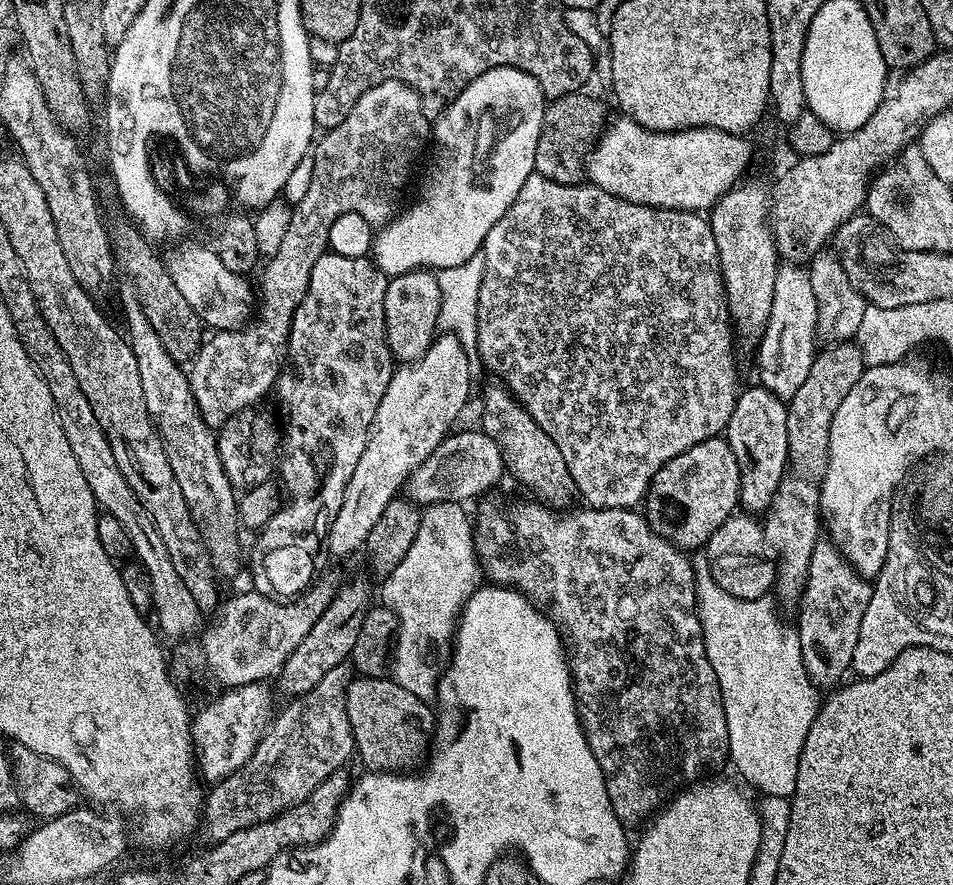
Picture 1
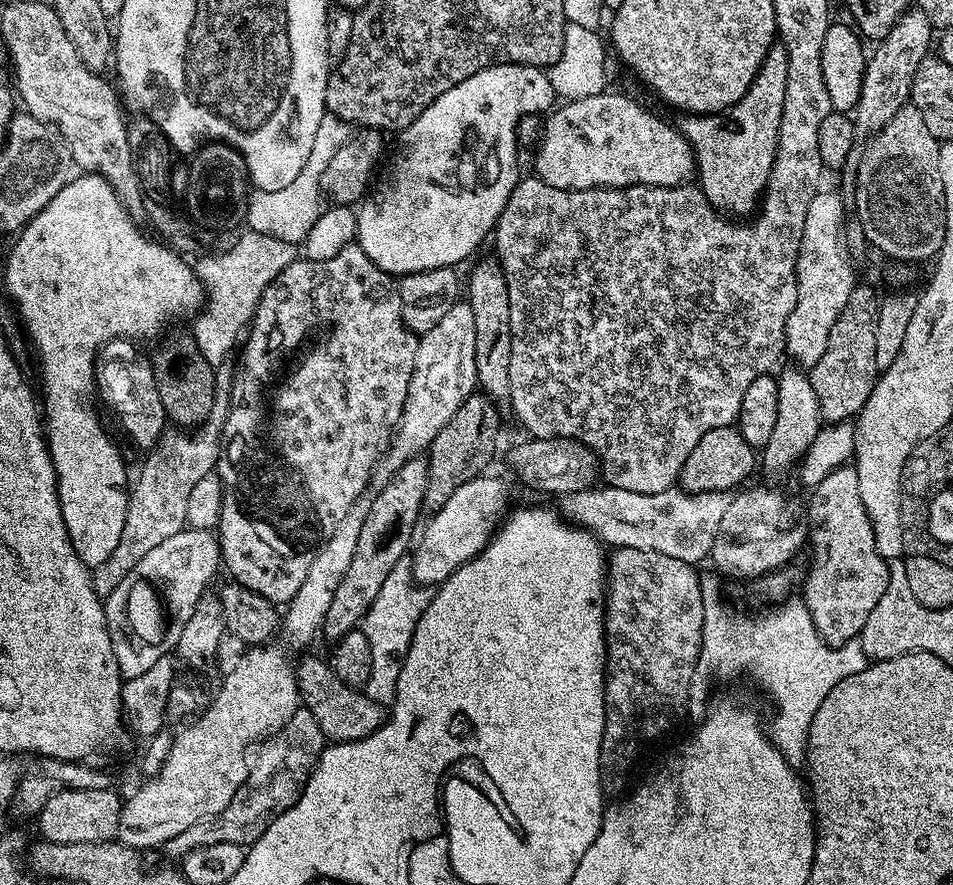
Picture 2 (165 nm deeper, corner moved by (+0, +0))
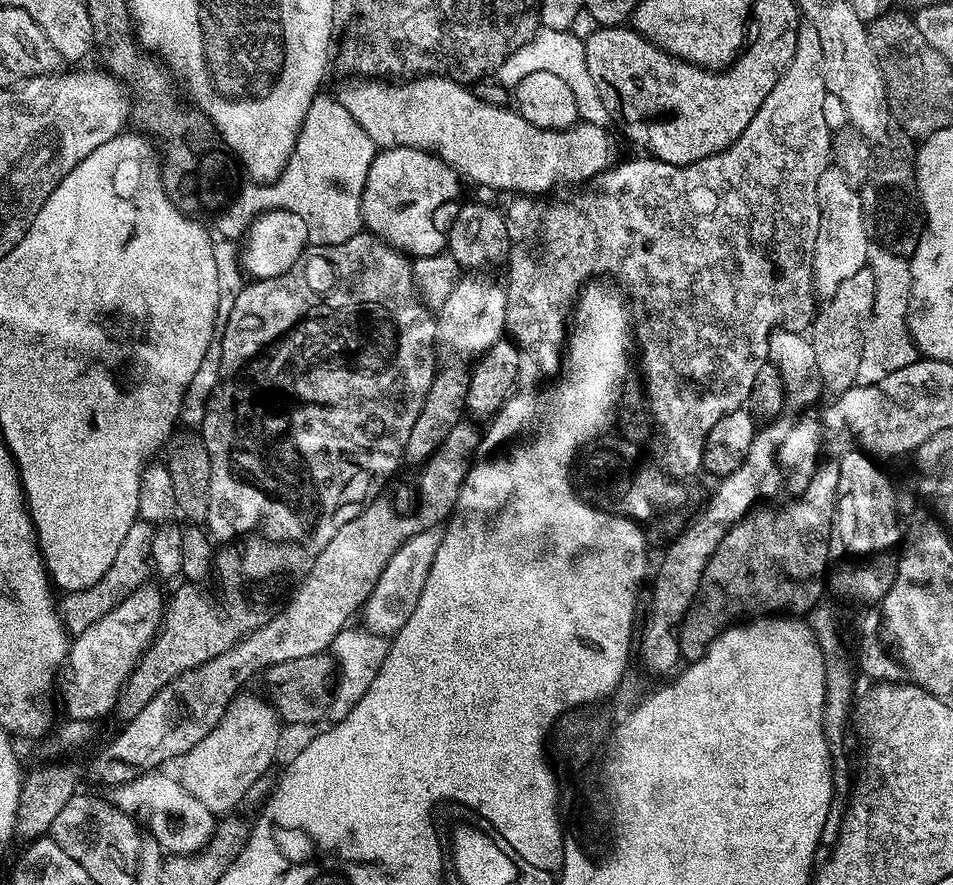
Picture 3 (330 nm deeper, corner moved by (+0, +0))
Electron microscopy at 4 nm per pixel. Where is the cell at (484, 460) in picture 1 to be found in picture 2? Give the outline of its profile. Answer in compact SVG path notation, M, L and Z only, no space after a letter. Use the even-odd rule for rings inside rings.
M565 436L528 438L525 444L516 444L509 450L508 464L530 487L537 488L540 492L581 492L593 487L598 480L596 456L582 442Z

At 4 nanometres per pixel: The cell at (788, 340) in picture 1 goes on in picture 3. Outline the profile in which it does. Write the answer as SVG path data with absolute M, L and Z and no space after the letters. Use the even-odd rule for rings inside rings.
M829 166L818 178L820 195L820 221L818 222L818 242L814 242L814 266L812 267L812 286L815 295L827 298L851 278L858 274L868 263L868 246L870 243L870 224L866 219L866 204L841 168Z

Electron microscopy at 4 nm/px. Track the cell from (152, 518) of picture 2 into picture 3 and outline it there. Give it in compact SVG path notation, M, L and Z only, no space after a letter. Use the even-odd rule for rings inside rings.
M137 519L136 524L130 526L125 540L122 541L122 547L118 550L118 555L114 557L114 562L110 562L110 570L106 570L106 574L102 574L102 578L98 578L98 582L94 582L94 586L90 586L86 590L69 592L63 597L64 600L59 601L60 618L64 621L64 626L69 633L77 634L86 630L88 626L93 626L103 615L118 607L132 592L149 583L148 572L150 576L150 569L153 567L153 533L153 525Z

